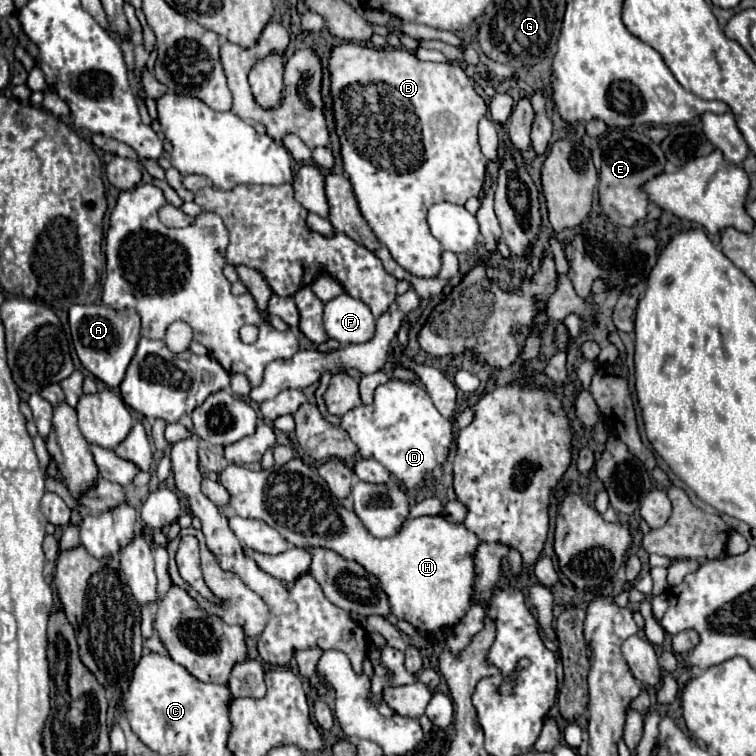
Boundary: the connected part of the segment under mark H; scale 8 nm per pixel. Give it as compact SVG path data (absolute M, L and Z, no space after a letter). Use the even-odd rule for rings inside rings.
M300 458L290 460L280 470L248 470L244 466L230 464L224 468L218 476L218 482L228 490L230 494L230 506L238 516L244 518L258 518L264 520L268 526L276 528L284 538L288 538L294 546L306 548L306 546L320 546L330 548L344 556L346 560L356 560L358 564L364 564L364 568L378 576L392 614L396 618L402 618L410 622L416 630L426 634L438 634L444 628L454 626L470 608L468 598L472 596L472 584L474 584L474 552L480 544L480 540L466 530L464 524L450 524L444 516L420 516L416 520L406 520L400 526L400 532L392 538L376 538L364 530L360 520L354 512L346 512L338 498L332 496L326 482L318 476L316 470L306 466ZM282 480L282 494L278 498L272 498L274 484Z

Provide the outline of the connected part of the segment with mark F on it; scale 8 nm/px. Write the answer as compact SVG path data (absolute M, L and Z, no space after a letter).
M346 292L324 304L324 328L340 344L362 344L374 336L376 320L370 308Z

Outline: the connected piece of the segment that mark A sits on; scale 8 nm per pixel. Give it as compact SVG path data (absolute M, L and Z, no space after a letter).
M104 304L92 306L72 306L70 308L70 330L74 350L82 362L82 366L92 372L98 380L102 380L108 388L116 390L126 374L126 368L136 352L140 340L140 316L132 310L112 310Z

